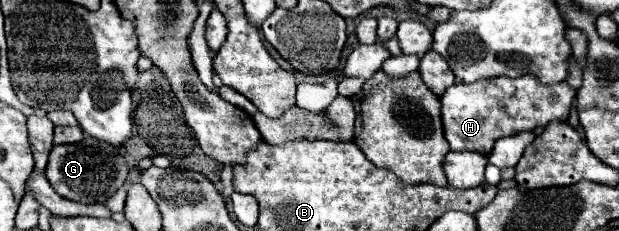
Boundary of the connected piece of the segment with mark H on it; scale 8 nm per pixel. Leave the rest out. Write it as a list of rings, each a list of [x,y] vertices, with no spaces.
[[[522,75],[516,79],[494,77],[476,83],[454,83],[440,97],[444,137],[452,151],[476,151],[488,155],[500,137],[534,131],[552,121],[568,121],[576,89],[566,81],[542,85],[536,75]]]

